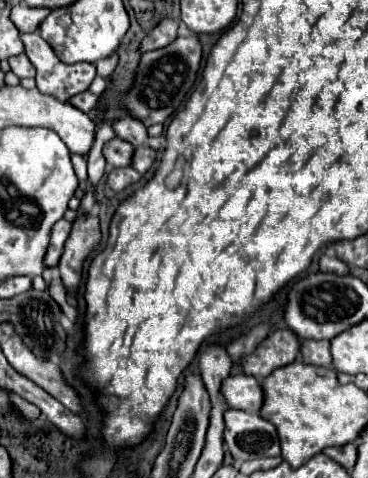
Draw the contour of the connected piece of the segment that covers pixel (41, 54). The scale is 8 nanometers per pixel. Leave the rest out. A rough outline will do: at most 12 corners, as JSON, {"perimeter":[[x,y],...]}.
{"perimeter":[[40,33],[22,41],[44,95],[68,101],[96,77],[92,63],[60,63]]}

